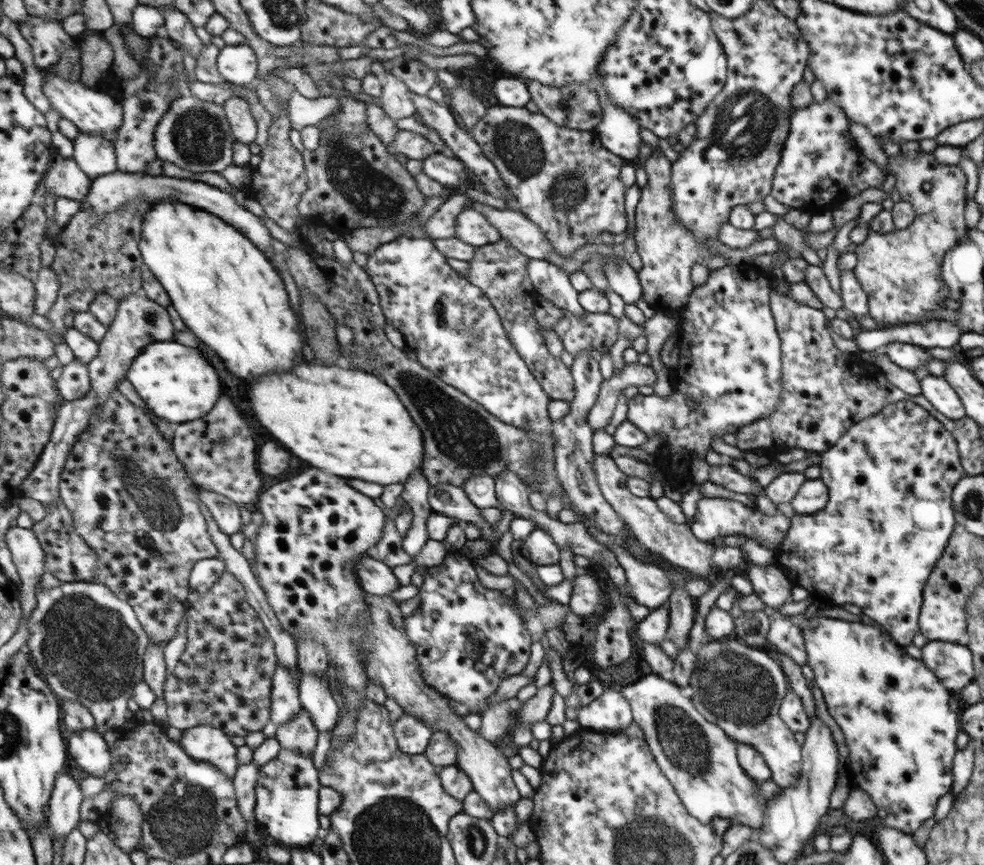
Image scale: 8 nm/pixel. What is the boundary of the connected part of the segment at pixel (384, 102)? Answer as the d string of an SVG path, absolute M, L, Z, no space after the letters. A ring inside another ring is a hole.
M387 73L386 75L386 84L380 94L381 107L396 122L406 117L415 116L416 105L410 97L411 90L408 85L394 74Z

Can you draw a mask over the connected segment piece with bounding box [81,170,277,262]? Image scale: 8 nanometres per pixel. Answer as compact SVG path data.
M122 170L113 172L94 179L90 196L81 203L82 210L98 215L100 220L104 219L108 213L118 211L124 207L128 201L136 200L138 197L146 197L150 202L158 201L182 201L182 203L204 209L205 211L216 213L220 218L228 221L232 226L240 229L266 256L274 262L277 256L274 248L274 237L270 228L262 217L250 212L246 206L238 204L234 194L212 186L203 181L194 181L184 178L174 178L169 176L140 176L138 173L127 173Z

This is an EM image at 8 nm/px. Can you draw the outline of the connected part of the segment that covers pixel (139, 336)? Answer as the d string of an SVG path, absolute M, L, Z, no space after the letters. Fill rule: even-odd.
M144 288L140 293L128 295L120 303L116 322L112 323L108 336L101 342L100 356L89 364L93 388L100 393L100 398L98 398L98 406L96 406L94 414L90 418L88 431L96 429L96 423L102 419L102 413L104 413L104 404L112 398L114 391L118 391L120 380L129 378L130 368L132 368L134 360L140 356L140 352L156 341L174 341L176 332L176 324L172 322L168 307L152 300Z

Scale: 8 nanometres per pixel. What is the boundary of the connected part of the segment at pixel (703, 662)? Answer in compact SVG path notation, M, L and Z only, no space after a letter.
M736 635L705 641L698 650L690 684L682 690L694 700L695 708L712 724L724 728L737 745L755 746L771 768L771 780L780 788L798 782L803 772L802 746L779 716L780 703L788 692L788 680L769 653L746 645Z

